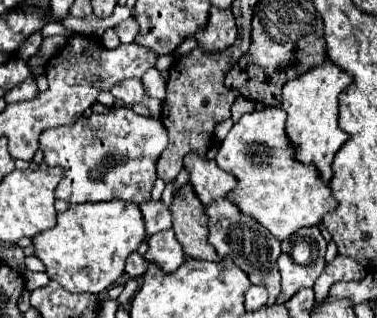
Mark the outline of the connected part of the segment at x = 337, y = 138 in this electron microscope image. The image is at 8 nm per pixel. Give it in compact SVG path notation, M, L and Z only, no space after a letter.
M326 59L324 65L310 69L308 73L304 73L304 77L298 77L296 81L288 81L288 85L284 85L282 89L282 109L288 113L286 137L296 147L294 159L300 163L314 163L324 183L330 183L334 175L330 167L334 153L348 141L348 133L338 127L338 95L344 87L348 87L348 81L348 73L336 69L336 65Z

